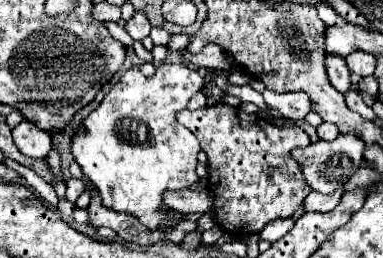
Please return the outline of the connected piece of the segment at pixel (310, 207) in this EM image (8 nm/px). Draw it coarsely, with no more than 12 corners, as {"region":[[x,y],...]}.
{"region":[[343,189],[329,195],[311,191],[305,211],[327,213],[337,207]]}

